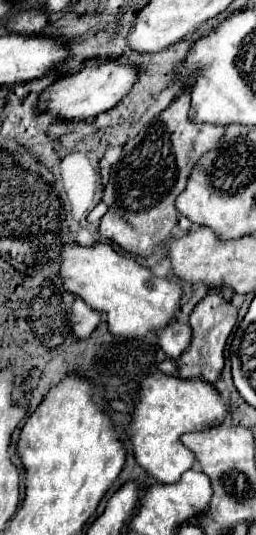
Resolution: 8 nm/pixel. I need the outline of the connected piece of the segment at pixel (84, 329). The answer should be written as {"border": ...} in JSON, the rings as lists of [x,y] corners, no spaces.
{"border":[[[75,299],[73,311],[71,311],[71,323],[73,323],[73,333],[77,339],[87,339],[95,327],[99,325],[101,313],[93,311],[89,305],[85,305],[83,299]]]}

